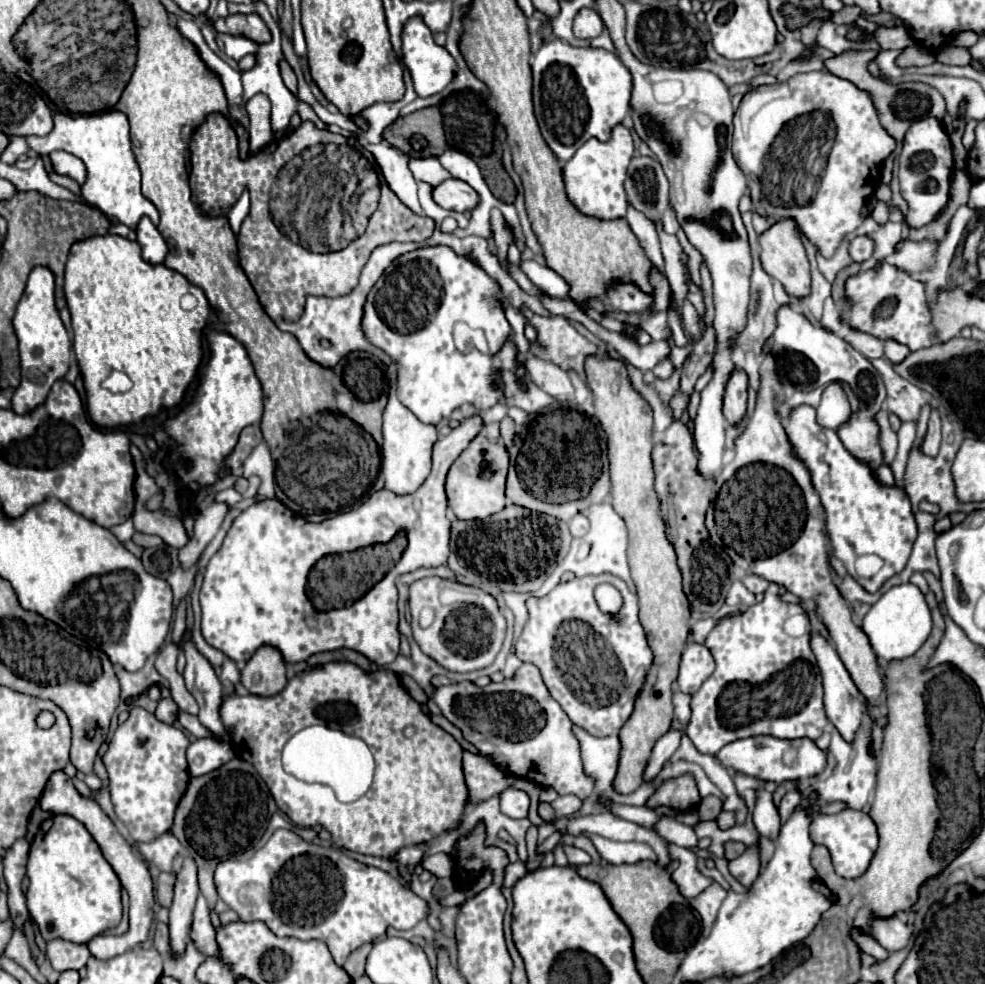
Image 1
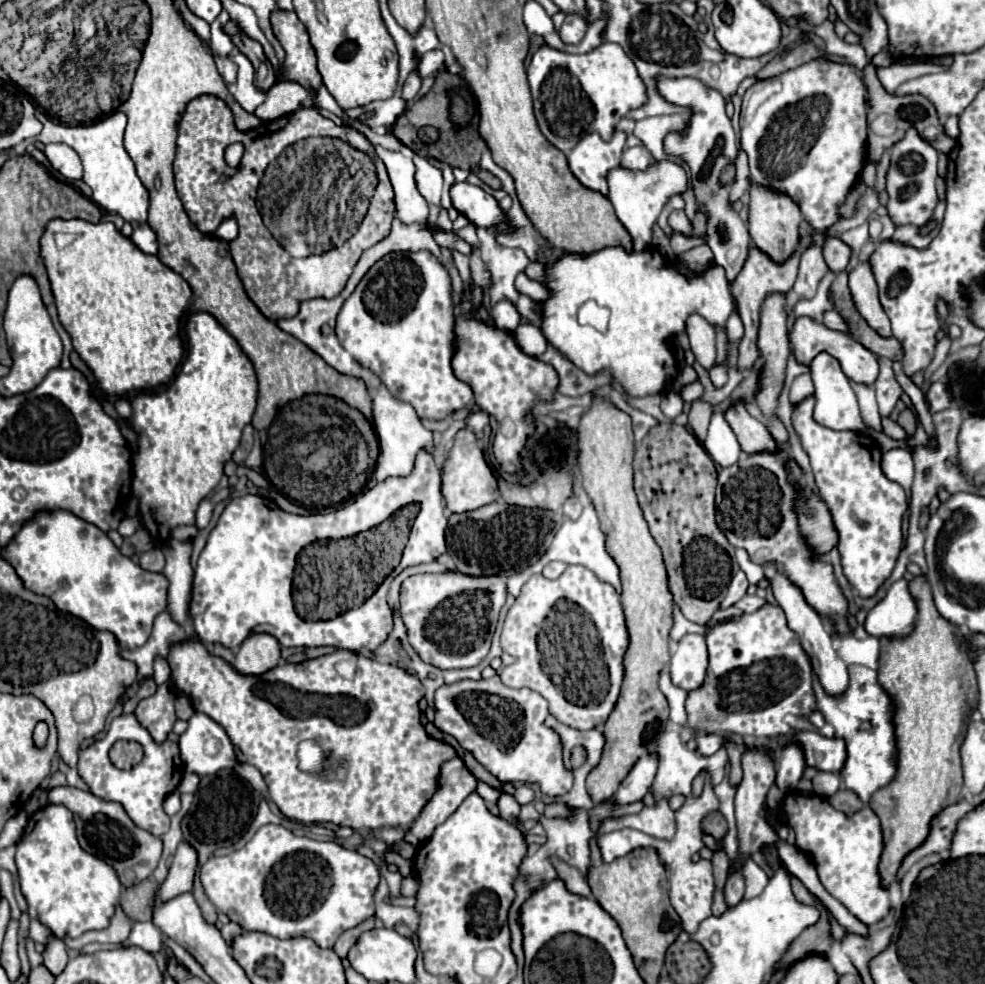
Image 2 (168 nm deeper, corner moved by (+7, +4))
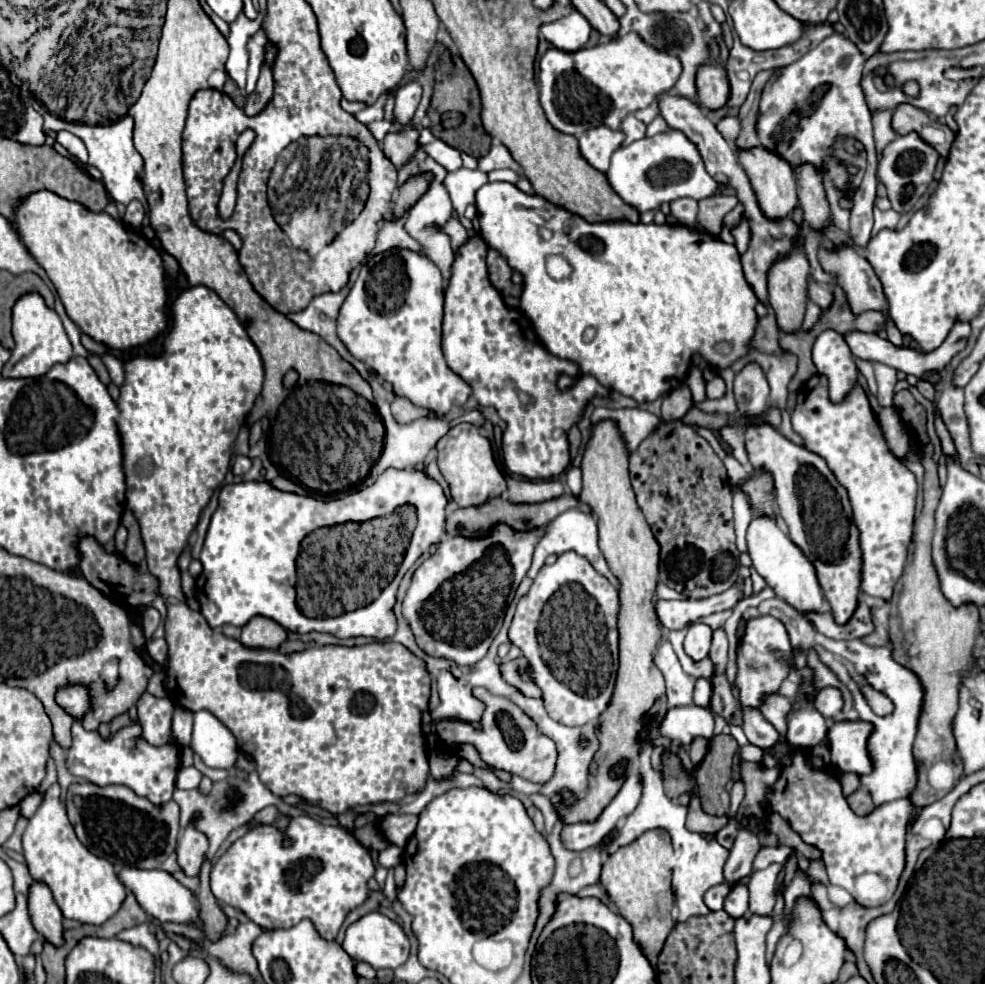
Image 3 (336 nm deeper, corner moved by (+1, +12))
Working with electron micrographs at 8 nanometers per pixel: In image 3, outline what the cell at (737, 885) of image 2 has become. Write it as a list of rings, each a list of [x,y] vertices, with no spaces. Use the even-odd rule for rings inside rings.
[[[744,884],[734,886],[724,900],[724,910],[736,920],[748,912],[748,888]]]

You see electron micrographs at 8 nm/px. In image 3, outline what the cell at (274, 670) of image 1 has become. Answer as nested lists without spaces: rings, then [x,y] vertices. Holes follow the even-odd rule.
[[[254,616],[242,626],[240,642],[248,648],[276,650],[286,640],[286,630],[266,616]]]

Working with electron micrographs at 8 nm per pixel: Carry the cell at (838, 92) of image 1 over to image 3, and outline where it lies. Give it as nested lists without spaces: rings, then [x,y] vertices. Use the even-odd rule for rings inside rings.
[[[834,32],[798,62],[776,70],[766,82],[760,100],[760,118],[756,124],[760,146],[778,152],[792,168],[810,162],[816,164],[818,170],[822,170],[836,136],[852,136],[864,142],[864,146],[874,146],[872,114],[860,88],[864,60],[866,58],[856,44],[844,34]],[[784,130],[790,130],[790,140],[778,136],[778,132]]]

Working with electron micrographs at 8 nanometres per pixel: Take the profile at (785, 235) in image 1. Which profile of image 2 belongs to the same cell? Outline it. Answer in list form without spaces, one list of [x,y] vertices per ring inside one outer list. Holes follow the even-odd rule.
[[[752,186],[750,190],[750,238],[752,244],[762,250],[772,262],[782,264],[786,262],[800,244],[800,234],[798,226],[802,222],[802,214],[798,204],[790,200],[790,196],[782,196],[776,192],[770,192],[768,188],[762,186]]]

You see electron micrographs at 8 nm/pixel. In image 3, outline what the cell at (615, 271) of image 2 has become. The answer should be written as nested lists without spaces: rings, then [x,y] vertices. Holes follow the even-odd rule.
[[[488,182],[488,184],[484,184],[478,190],[478,194],[476,194],[476,208],[478,208],[480,232],[482,232],[482,238],[486,240],[486,244],[490,248],[498,250],[502,254],[502,258],[510,264],[510,268],[520,272],[522,278],[524,278],[524,288],[522,288],[522,296],[520,296],[520,308],[532,320],[532,324],[536,328],[536,334],[538,334],[540,342],[544,344],[544,348],[548,352],[552,352],[554,356],[566,358],[570,362],[576,362],[578,368],[580,368],[580,374],[594,376],[602,386],[606,386],[606,388],[610,388],[614,392],[620,392],[620,394],[636,400],[638,404],[652,402],[658,396],[674,390],[676,386],[680,386],[684,382],[686,372],[688,372],[688,362],[690,362],[690,358],[694,354],[700,354],[716,370],[730,368],[736,360],[740,360],[740,358],[744,358],[748,354],[750,340],[754,338],[756,322],[758,322],[758,316],[756,316],[756,310],[754,310],[756,304],[758,304],[758,298],[756,298],[752,286],[744,278],[738,250],[732,244],[722,242],[718,236],[712,236],[712,234],[700,232],[700,230],[690,230],[690,228],[686,228],[682,224],[654,224],[654,222],[650,222],[650,224],[642,224],[642,222],[632,224],[628,220],[594,222],[592,224],[592,222],[586,222],[584,218],[568,212],[566,208],[548,202],[546,198],[542,198],[538,194],[524,194],[520,188],[516,188],[510,182]],[[550,254],[558,254],[558,256],[564,256],[568,260],[568,264],[572,266],[572,274],[568,278],[554,280],[552,276],[548,276],[548,272],[546,272],[546,258]],[[588,326],[594,326],[598,330],[598,334],[596,334],[596,338],[592,342],[586,344],[586,342],[582,342],[582,332]],[[716,340],[732,340],[732,354],[720,356],[714,350]]]

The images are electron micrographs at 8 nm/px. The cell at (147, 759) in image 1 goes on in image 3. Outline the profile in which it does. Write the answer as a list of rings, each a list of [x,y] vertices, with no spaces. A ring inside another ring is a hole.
[[[80,722],[72,724],[72,746],[66,750],[66,768],[80,778],[86,778],[98,786],[124,784],[132,788],[138,796],[152,800],[152,804],[166,804],[172,800],[174,780],[180,768],[178,744],[170,742],[166,746],[150,746],[140,732],[140,724],[130,724],[122,728],[112,740],[104,740],[98,732],[88,732]]]

